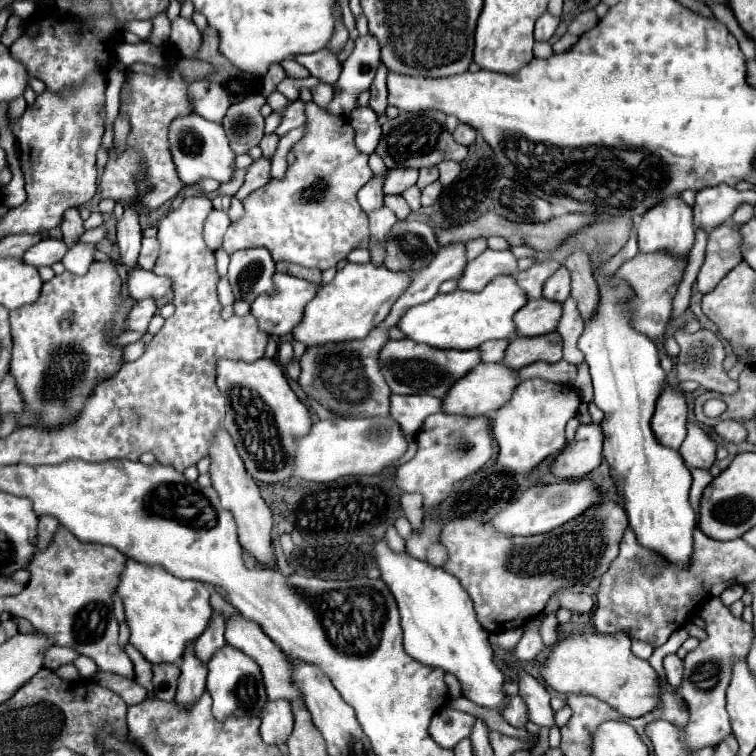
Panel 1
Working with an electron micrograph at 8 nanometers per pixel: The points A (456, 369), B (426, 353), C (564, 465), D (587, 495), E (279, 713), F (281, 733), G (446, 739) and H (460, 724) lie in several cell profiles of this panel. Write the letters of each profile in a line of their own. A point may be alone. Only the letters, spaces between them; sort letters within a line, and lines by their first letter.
A B
C
D
E F
G H

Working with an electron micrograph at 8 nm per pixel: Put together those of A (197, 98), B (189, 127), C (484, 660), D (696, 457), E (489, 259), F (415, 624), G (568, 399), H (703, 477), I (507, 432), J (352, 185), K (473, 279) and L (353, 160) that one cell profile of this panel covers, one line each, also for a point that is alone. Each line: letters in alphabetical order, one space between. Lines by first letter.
A
B
C F
D
E K
G I
H
J L

